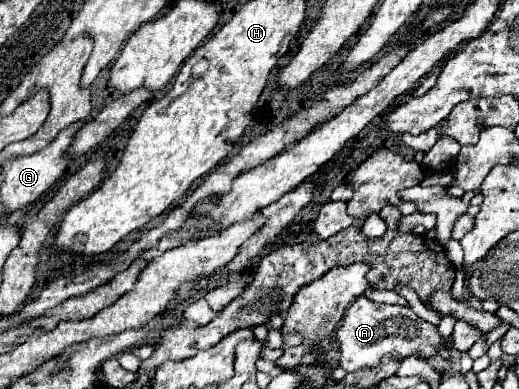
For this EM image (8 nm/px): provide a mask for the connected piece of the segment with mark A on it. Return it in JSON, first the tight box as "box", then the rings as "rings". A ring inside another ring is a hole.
{"box":[337,295,441,371],"rings":[[[361,295],[345,311],[343,323],[337,329],[337,343],[339,365],[345,371],[357,371],[365,367],[377,367],[381,357],[387,353],[397,353],[401,357],[419,353],[425,359],[431,359],[441,347],[441,337],[435,325],[419,319],[409,307],[379,305]]]}

